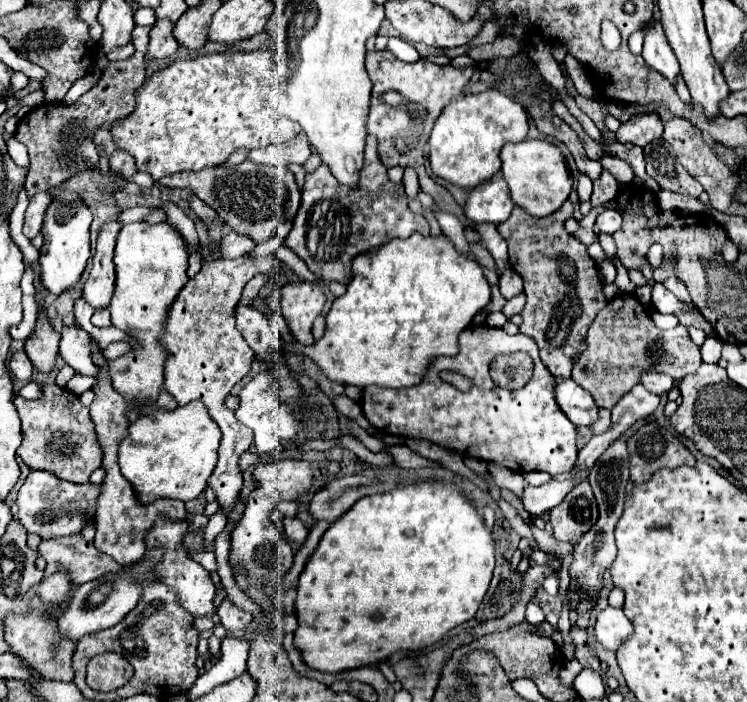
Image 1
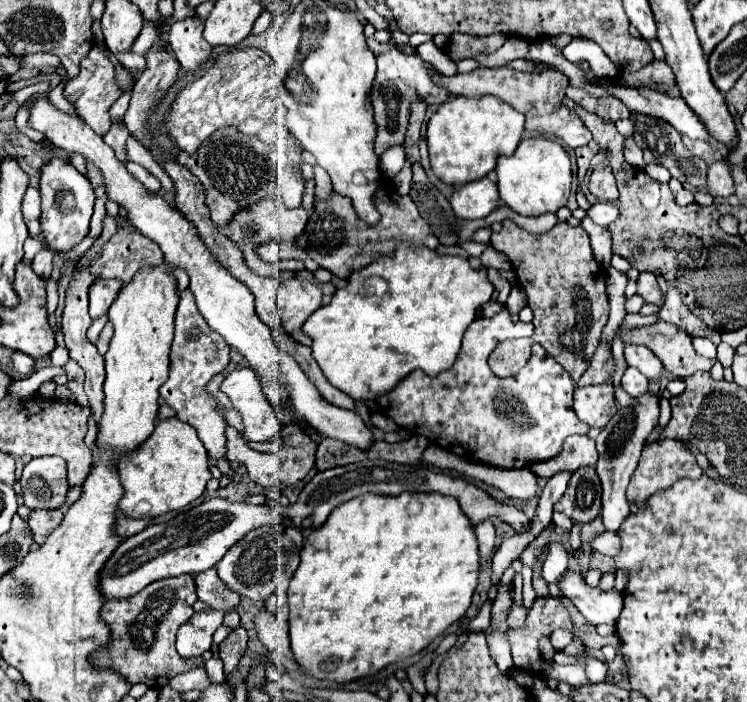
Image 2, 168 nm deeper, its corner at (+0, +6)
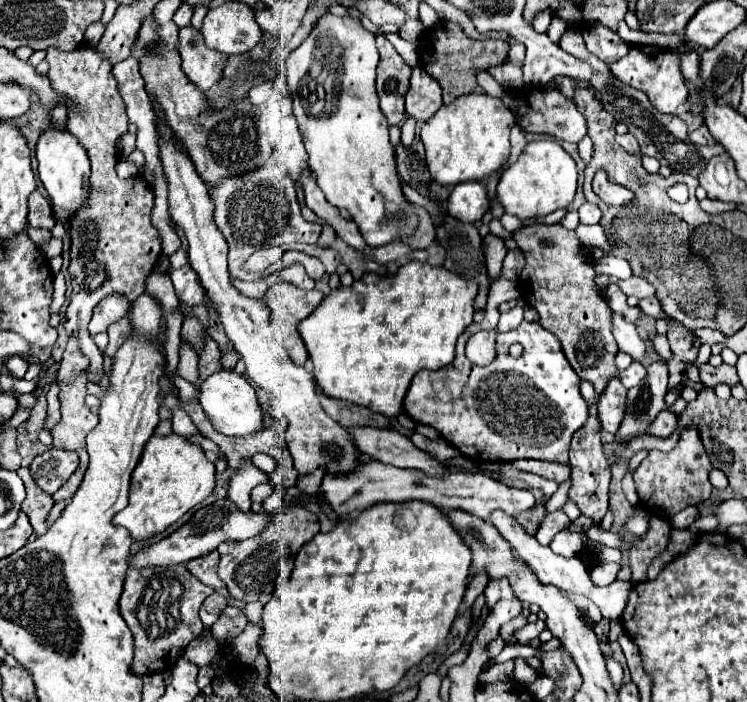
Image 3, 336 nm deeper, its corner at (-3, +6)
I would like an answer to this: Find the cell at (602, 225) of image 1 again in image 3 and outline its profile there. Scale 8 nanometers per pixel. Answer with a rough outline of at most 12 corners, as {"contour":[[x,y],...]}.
{"contour":[[585,202],[579,208],[581,224],[597,224],[601,210]]}

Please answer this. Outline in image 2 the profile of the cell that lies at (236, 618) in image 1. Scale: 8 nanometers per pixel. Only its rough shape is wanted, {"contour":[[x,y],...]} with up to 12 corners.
{"contour":[[216,568],[194,576],[198,600],[232,612],[240,594],[232,592]]}

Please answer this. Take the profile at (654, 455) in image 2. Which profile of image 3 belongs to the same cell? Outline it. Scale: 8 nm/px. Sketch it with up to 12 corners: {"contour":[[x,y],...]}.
{"contour":[[699,428],[635,470],[639,502],[669,520],[711,496]]}

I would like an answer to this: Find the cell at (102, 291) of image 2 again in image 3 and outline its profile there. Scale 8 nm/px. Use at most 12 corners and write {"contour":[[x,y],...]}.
{"contour":[[105,298],[93,312],[89,334],[105,332],[129,314],[127,298]]}

